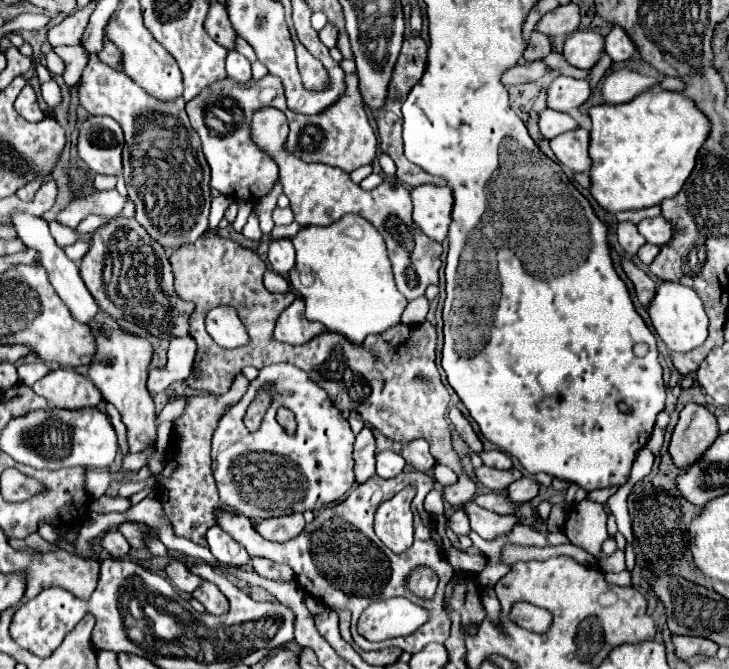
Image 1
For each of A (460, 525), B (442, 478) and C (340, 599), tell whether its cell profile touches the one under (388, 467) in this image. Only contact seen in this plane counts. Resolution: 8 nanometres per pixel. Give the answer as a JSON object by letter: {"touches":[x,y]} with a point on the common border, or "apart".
{"A":"apart","B":"apart","C":{"touches":[390,477]}}

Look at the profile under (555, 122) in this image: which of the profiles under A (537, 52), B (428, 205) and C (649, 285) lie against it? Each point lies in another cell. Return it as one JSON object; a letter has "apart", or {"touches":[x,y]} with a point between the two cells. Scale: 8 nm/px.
{"A":"apart","B":"apart","C":"apart"}

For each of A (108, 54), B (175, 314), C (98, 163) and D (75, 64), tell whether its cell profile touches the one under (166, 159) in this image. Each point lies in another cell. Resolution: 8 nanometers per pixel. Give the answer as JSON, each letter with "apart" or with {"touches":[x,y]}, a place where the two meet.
{"A":{"touches":[106,63]},"B":{"touches":[151,235]},"C":{"touches":[122,134]},"D":{"touches":[83,68]}}

